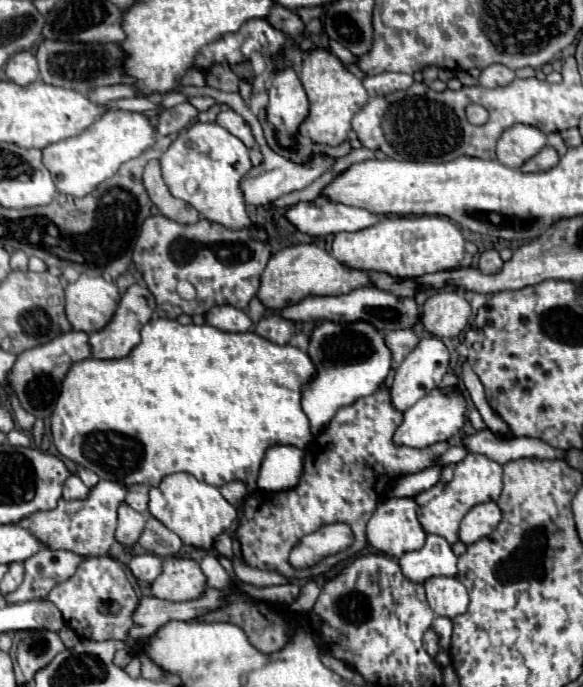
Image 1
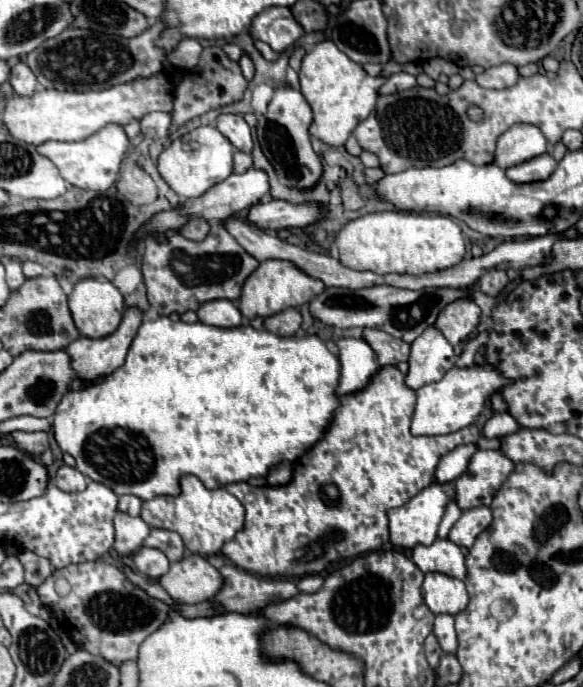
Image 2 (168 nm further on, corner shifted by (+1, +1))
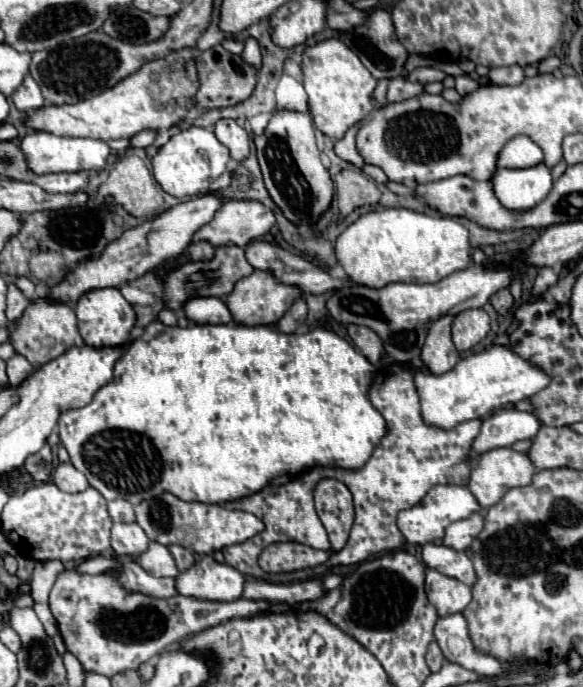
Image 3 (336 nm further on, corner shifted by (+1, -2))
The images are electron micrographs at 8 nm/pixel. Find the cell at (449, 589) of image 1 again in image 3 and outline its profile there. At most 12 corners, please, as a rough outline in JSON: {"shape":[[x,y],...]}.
{"shape":[[427,569],[425,591],[441,617],[461,613],[471,587]]}

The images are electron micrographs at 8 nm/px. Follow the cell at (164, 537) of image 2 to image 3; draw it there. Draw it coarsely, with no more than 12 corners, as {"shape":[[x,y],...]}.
{"shape":[[169,545],[181,573],[195,563],[195,555],[181,545]]}

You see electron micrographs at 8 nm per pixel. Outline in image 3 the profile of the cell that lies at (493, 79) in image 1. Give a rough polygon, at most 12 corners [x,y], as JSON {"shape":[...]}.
{"shape":[[497,67],[479,83],[519,85],[525,79],[523,67]]}

